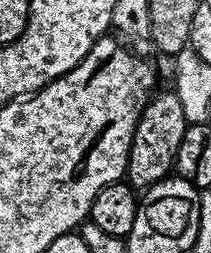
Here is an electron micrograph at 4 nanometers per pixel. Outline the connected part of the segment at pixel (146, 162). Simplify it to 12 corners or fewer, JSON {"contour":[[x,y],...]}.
{"contour":[[177,93],[142,109],[127,182],[154,187],[174,174],[190,120]]}

